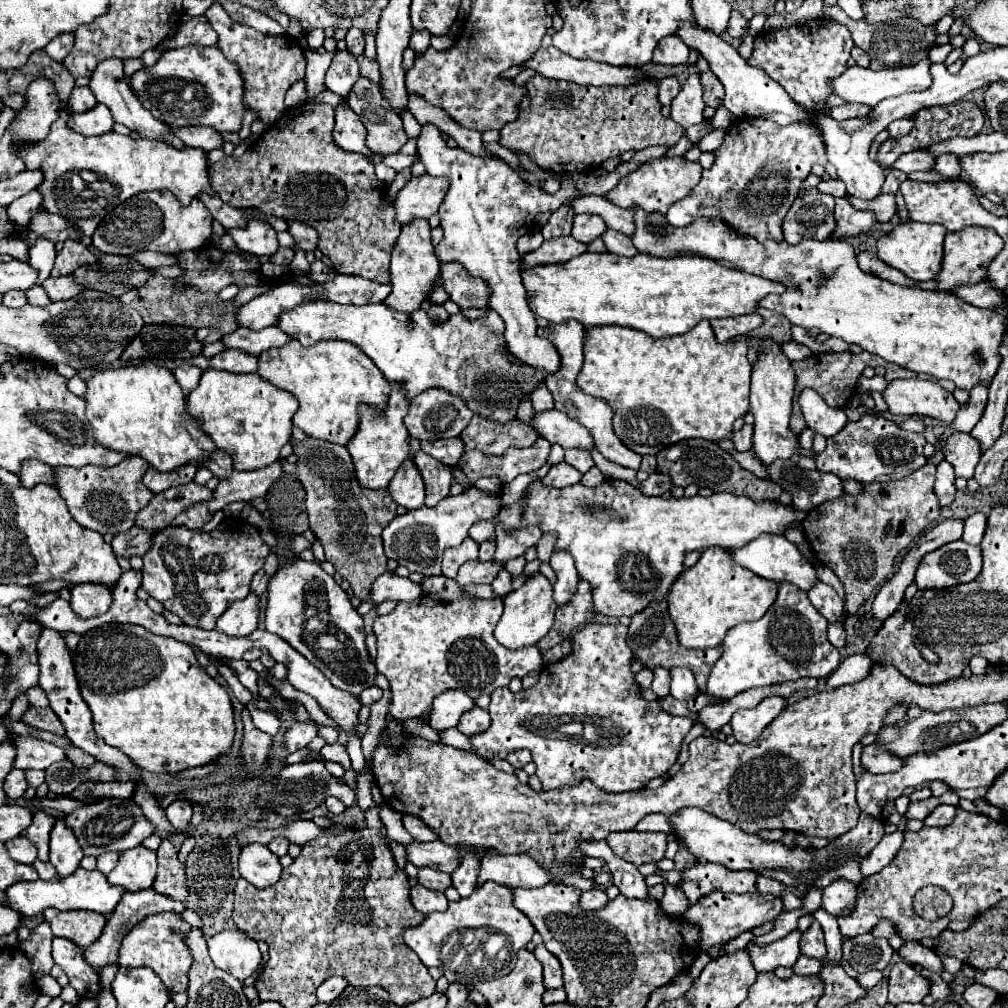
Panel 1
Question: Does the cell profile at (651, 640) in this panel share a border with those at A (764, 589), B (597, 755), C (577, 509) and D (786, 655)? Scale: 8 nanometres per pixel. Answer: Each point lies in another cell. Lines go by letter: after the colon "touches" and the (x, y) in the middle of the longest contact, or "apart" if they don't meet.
A: touches (676, 636)
B: touches (628, 644)
C: touches (646, 606)
D: touches (712, 668)

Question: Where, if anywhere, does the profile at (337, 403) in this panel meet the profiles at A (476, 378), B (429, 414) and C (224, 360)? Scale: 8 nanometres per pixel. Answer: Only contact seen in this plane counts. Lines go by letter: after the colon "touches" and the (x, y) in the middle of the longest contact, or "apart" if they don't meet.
A: touches (352, 343)
B: apart
C: touches (257, 364)

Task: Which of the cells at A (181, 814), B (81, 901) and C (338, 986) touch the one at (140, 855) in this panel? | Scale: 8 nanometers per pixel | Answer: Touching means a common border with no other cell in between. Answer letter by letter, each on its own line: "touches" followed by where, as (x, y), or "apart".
A: apart
B: touches (116, 884)
C: apart

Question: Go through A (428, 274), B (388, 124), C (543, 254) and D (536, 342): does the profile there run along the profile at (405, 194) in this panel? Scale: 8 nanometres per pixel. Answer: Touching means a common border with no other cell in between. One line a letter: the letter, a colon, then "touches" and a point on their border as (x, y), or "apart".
A: touches (414, 220)
B: apart
C: apart
D: touches (446, 190)

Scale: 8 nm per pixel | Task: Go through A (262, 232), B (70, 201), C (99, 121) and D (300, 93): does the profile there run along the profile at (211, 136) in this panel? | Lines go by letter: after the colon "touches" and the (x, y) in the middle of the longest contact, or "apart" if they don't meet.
A: apart
B: touches (197, 147)
C: apart
D: apart

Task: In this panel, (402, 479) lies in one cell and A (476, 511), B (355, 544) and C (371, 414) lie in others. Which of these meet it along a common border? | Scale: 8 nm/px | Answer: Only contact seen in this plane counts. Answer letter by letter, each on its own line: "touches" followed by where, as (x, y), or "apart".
A: touches (416, 508)
B: touches (392, 497)
C: touches (402, 463)

